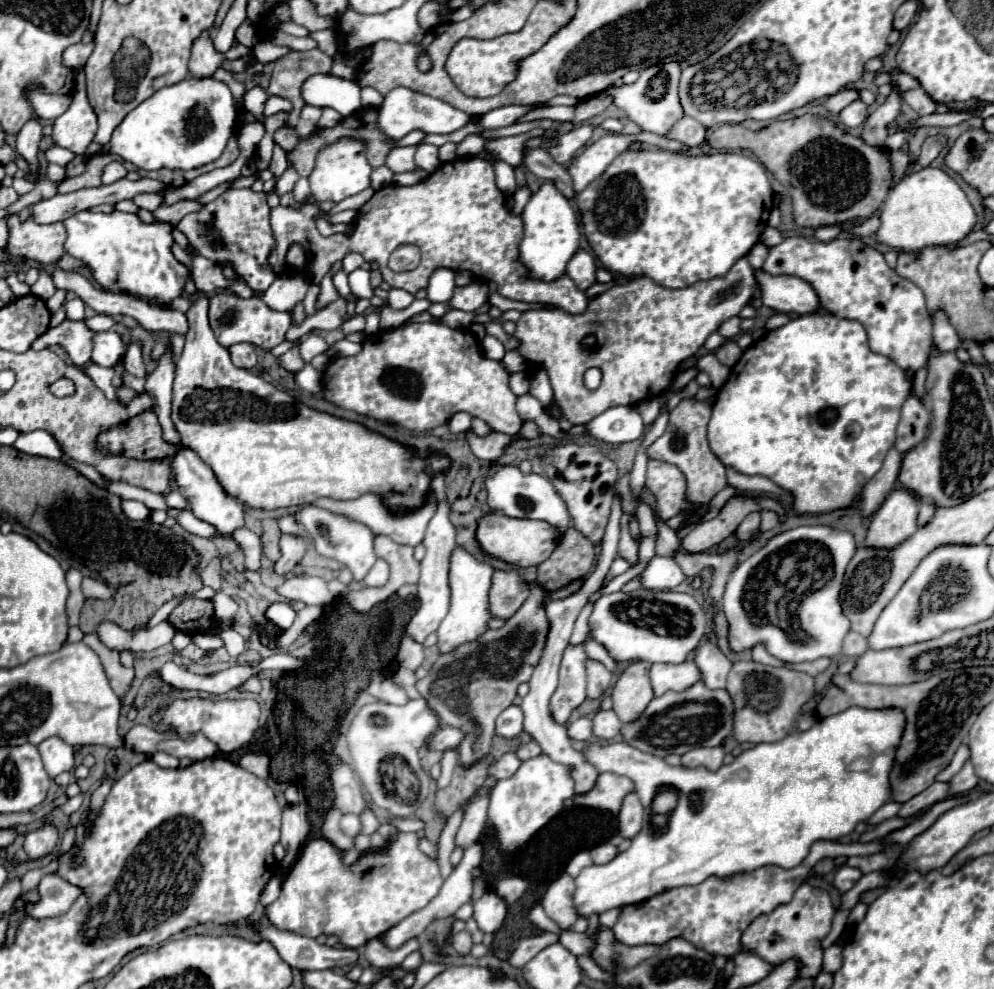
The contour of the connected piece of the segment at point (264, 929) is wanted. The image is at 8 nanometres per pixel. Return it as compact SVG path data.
M264 918L258 920L258 932L260 938L274 944L286 964L298 970L328 970L354 966L358 962L358 952L352 948L330 948L308 936L272 930L272 926L264 926Z

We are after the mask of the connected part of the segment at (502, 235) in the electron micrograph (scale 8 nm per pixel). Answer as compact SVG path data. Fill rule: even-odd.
M456 158L452 162L444 162L436 172L432 172L426 180L422 180L416 186L384 186L384 188L380 188L360 208L358 220L354 224L354 234L350 238L344 234L332 234L328 238L320 236L320 232L314 224L314 218L318 214L320 214L320 208L318 208L318 202L314 198L310 198L310 204L304 204L300 210L286 208L286 206L272 208L270 220L272 220L272 230L276 236L276 254L272 254L272 266L276 266L278 272L282 272L282 268L286 268L284 254L286 254L288 246L296 242L306 250L306 258L308 258L306 270L308 270L312 282L316 282L316 284L320 284L322 276L332 268L334 262L342 260L348 252L360 252L366 258L366 262L378 262L380 272L390 286L404 288L410 294L416 294L420 288L426 288L428 278L434 270L450 268L454 272L456 270L468 270L484 282L488 282L488 280L496 282L498 292L510 300L544 302L544 304L552 304L552 306L556 306L568 314L582 314L588 308L586 294L580 292L568 276L562 276L556 282L538 282L538 280L524 278L526 268L518 262L518 246L522 240L522 218L506 208L504 194L496 186L494 170L492 170L490 162L484 162L480 158ZM402 244L416 244L420 248L422 262L412 272L398 272L396 274L388 268L388 256L392 254L392 250L396 250Z

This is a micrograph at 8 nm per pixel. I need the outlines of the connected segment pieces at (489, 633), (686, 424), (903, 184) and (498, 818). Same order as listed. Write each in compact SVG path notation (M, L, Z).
M530 582L530 596L520 606L520 610L506 620L502 628L486 630L474 642L466 642L452 652L438 654L428 676L418 680L418 692L434 706L438 716L450 726L464 726L468 738L458 746L460 762L470 766L478 758L486 756L492 748L494 722L506 706L516 698L516 688L522 682L528 682L532 670L536 668L546 636L550 630L546 616L546 590Z
M694 398L682 400L670 412L670 422L668 422L666 432L648 450L648 458L670 462L686 474L686 480L688 480L686 498L700 506L706 506L726 486L724 464L714 456L714 452L710 452L710 446L706 440L706 426L710 420L710 412L712 408L704 402L698 402Z
M900 150L890 152L894 186L882 204L876 240L906 254L918 254L920 250L930 246L960 248L958 244L972 234L978 222L976 210L968 202L958 182L940 168L924 168L912 176L906 176L906 168L912 160L913 156Z
M546 754L522 762L518 772L506 780L498 780L488 806L488 820L496 830L502 852L514 852L522 838L528 840L538 828L546 826L556 814L562 812L564 802L574 796L572 768L552 762Z

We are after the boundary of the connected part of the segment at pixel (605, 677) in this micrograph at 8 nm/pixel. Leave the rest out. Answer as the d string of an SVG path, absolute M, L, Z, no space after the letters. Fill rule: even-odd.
M586 660L586 674L588 674L588 698L600 698L612 682L612 674L610 670L596 662L596 660Z

